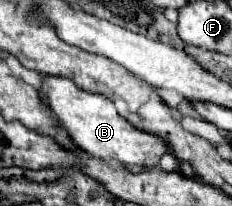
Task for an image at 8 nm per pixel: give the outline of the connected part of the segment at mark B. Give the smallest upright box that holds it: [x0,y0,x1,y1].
[38,77,170,169]

